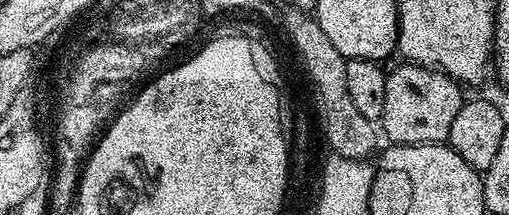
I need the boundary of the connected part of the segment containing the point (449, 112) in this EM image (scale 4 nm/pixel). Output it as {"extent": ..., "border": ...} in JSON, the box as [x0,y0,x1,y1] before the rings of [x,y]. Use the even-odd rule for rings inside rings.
{"extent":[380,62,464,144],"border":[[[409,62],[399,63],[399,68],[390,68],[386,77],[386,89],[384,90],[384,114],[380,121],[381,131],[384,133],[385,139],[390,144],[440,144],[450,139],[450,131],[452,130],[452,121],[455,120],[456,114],[460,114],[460,106],[464,103],[463,85],[459,81],[454,80],[444,73],[438,72],[435,68],[426,68],[423,64],[411,64]]]}

